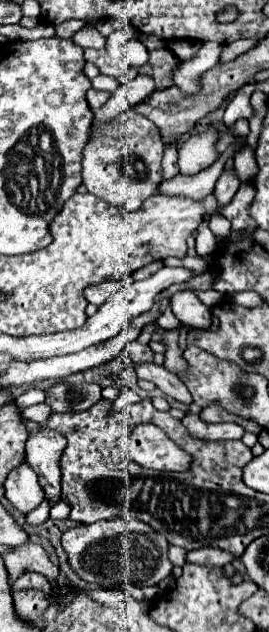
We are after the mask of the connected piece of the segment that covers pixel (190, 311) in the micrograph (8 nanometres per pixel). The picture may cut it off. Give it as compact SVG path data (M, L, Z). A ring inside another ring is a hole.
M179 291L171 297L171 307L173 307L173 313L175 317L191 327L191 329L207 329L211 327L211 313L209 313L209 307L203 305L195 293L191 291Z

